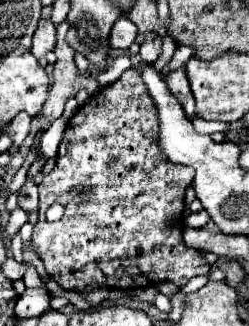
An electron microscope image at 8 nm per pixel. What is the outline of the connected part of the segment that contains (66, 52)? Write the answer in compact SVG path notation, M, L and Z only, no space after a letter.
M62 23L58 27L58 33L56 33L56 47L54 47L54 53L58 57L58 61L54 63L54 71L52 71L52 83L50 83L50 89L48 89L48 99L42 107L42 113L36 117L36 123L38 123L38 131L34 135L34 141L36 147L34 147L34 153L36 153L36 159L42 157L42 151L40 151L40 137L44 133L44 129L54 123L62 111L64 111L64 103L70 95L76 95L82 87L92 95L94 91L100 89L100 83L96 83L92 77L84 77L78 73L76 65L74 65L74 49L70 49L70 45L66 43L66 31L68 31L68 23Z

